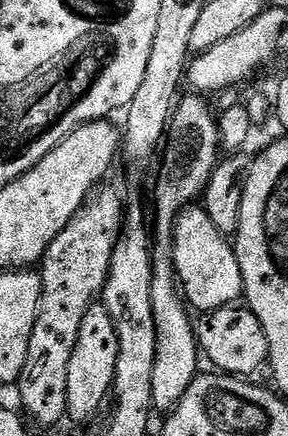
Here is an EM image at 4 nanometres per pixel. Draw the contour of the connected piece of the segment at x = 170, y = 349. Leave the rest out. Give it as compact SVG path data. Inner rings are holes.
M187 94L178 101L165 137L165 147L161 152L163 165L159 168L159 181L155 184L153 322L157 326L157 354L153 362L151 402L154 411L163 412L162 414L169 414L178 406L185 390L189 390L200 371L199 360L201 364L193 316L179 287L179 278L175 275L172 241L176 221L186 208L192 207L202 197L209 186L215 165L221 159L217 112L203 100L206 99L202 95Z

